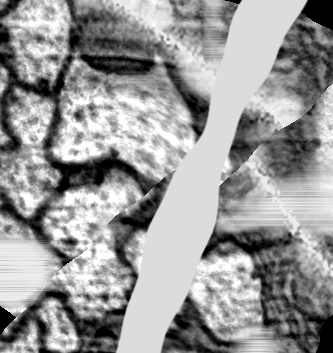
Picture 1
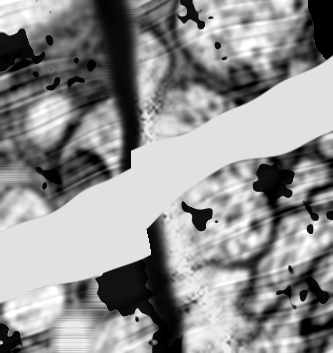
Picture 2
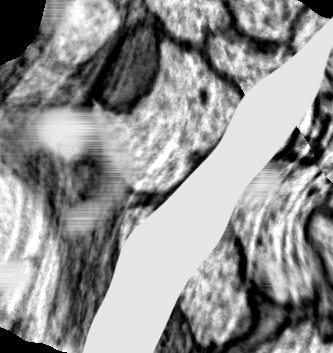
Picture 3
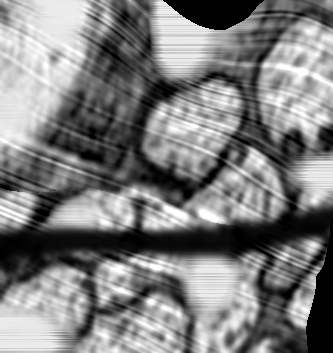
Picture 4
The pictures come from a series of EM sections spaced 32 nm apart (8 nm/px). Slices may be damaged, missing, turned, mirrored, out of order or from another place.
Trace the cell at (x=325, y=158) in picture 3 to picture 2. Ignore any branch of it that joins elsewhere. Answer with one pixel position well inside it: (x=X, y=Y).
(x=300, y=238)

